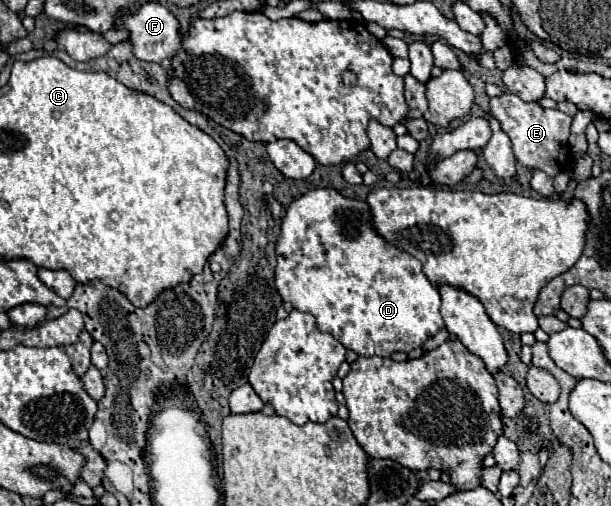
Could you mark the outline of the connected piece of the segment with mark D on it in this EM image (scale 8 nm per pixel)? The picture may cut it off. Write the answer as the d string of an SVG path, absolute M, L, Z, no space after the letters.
M315 189L315 191L309 191L305 195L301 195L299 199L295 199L289 207L287 207L287 213L283 217L283 223L281 223L281 235L279 235L279 241L277 241L277 269L275 269L275 283L277 283L277 289L281 293L281 299L283 301L289 301L293 305L293 309L299 309L303 313L311 313L317 321L317 327L321 331L327 331L331 333L345 349L353 349L357 355L365 355L365 357L371 357L371 355L379 355L379 357L391 357L393 353L409 353L417 347L421 347L429 337L437 335L439 329L443 329L443 319L441 319L441 313L439 313L439 307L441 307L441 297L439 297L439 291L437 287L433 287L429 283L429 279L425 277L423 269L421 269L421 263L405 253L405 251L399 251L397 247L389 245L383 237L379 237L375 233L375 229L371 227L371 213L369 213L369 207L365 201L357 201L357 199L347 199L343 195L339 195L335 189Z

